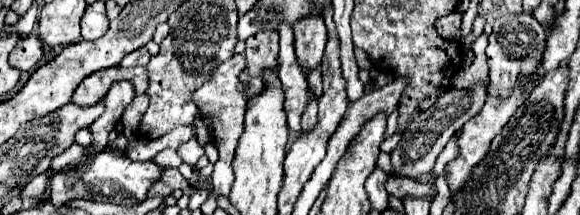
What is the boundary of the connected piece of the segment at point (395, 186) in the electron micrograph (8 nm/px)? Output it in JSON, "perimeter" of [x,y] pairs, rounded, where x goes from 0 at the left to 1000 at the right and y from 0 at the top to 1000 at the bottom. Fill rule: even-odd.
{"perimeter":[[[667,809],[664,837],[664,884],[684,921],[698,921],[702,902],[743,902],[743,921],[753,902],[750,865],[743,856],[722,856],[716,837],[705,837],[698,819],[684,819],[684,809]]]}

